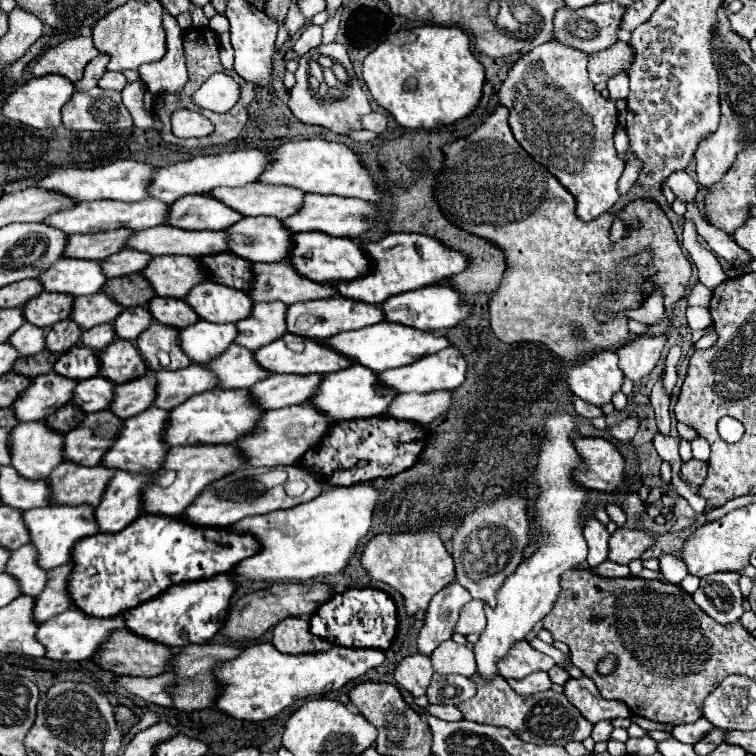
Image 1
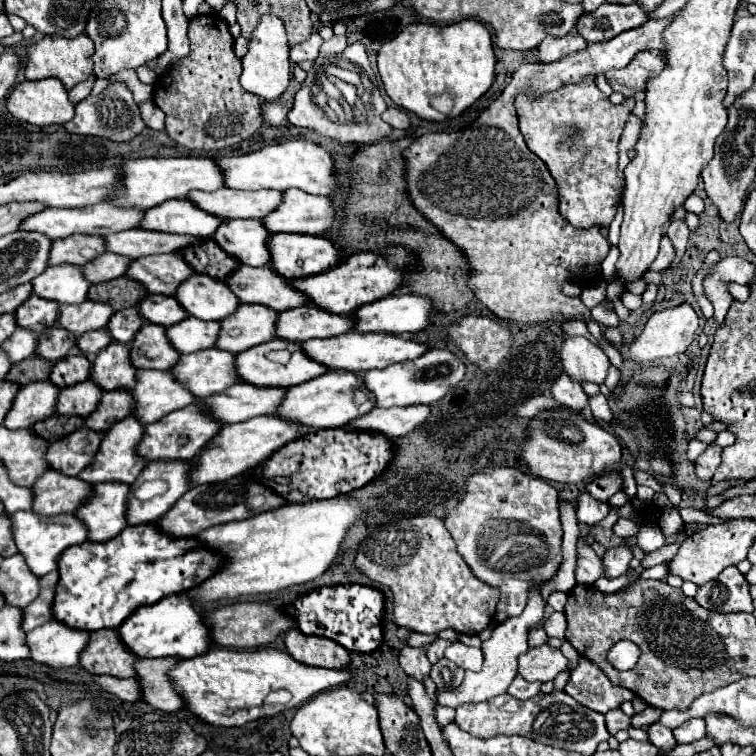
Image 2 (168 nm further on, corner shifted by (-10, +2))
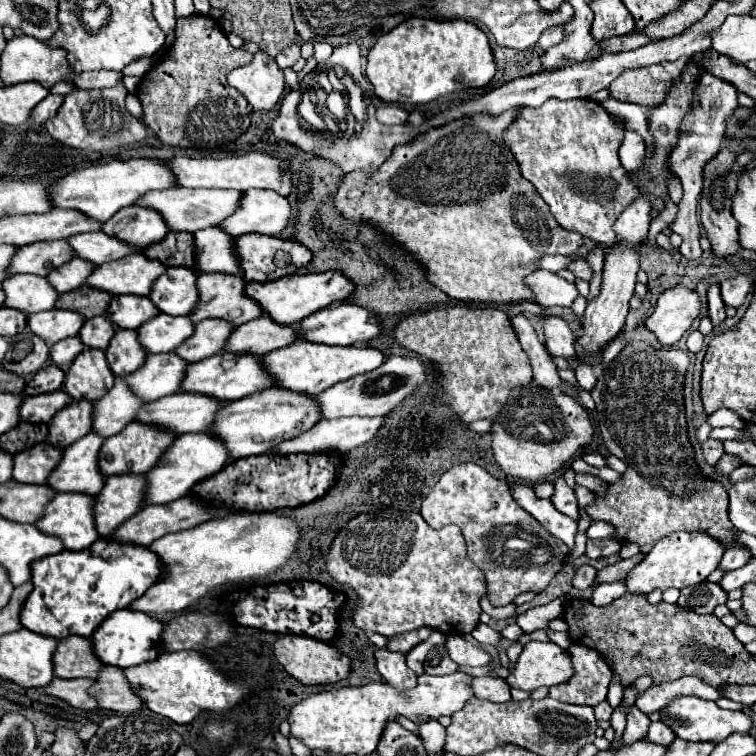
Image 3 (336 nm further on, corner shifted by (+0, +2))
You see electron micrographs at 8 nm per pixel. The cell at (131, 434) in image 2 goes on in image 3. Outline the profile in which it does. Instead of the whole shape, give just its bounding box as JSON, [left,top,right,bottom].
[46,434,104,494]

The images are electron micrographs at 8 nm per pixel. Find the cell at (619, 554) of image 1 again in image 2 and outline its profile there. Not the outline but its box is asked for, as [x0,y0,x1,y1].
[604,544,632,578]

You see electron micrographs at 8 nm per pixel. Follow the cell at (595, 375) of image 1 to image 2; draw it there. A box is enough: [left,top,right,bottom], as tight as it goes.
[562,338,610,384]

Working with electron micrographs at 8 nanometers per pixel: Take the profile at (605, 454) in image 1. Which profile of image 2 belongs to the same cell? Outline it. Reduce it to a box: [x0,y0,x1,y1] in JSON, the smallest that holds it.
[520,410,622,484]

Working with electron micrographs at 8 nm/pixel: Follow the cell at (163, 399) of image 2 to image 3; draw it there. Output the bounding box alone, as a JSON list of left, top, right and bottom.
[92,376,140,438]

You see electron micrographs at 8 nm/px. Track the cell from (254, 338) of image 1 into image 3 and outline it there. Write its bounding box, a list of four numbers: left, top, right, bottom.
[174,318,232,362]

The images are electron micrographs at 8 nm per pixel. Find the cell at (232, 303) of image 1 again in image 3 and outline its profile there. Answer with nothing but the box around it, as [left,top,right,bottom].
[148,268,196,316]

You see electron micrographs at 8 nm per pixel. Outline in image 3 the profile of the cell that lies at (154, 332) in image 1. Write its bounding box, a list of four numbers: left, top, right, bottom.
[104,328,146,376]

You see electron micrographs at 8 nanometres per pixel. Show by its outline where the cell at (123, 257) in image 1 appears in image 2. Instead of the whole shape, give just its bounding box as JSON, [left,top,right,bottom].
[82,252,130,284]

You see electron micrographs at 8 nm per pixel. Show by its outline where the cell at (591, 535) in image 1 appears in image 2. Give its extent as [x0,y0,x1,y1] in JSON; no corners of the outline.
[576,492,610,526]

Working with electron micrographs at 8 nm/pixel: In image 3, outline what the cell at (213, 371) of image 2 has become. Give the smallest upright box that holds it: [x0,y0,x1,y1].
[122,352,186,402]

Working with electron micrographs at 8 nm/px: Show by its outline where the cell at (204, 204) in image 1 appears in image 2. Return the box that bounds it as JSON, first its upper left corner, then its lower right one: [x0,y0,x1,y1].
[142,200,222,238]

